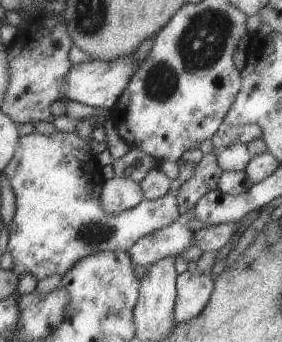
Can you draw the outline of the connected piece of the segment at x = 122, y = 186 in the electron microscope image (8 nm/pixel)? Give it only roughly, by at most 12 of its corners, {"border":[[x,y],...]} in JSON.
{"border":[[112,177],[102,184],[99,206],[115,214],[141,202],[138,183]]}

